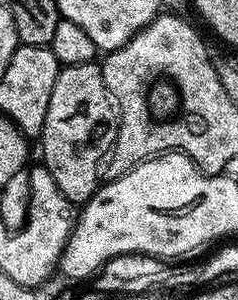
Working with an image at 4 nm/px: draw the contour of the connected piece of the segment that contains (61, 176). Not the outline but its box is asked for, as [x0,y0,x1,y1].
[40,61,119,203]

